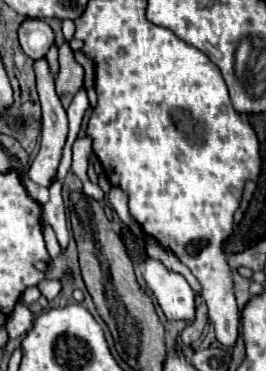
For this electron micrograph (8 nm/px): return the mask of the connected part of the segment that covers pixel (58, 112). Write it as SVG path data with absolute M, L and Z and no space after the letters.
M44 57L34 61L34 73L36 73L36 89L38 89L40 105L42 105L42 141L40 141L38 155L34 157L34 161L30 163L30 167L24 169L22 177L32 179L38 185L50 187L52 177L56 174L60 157L62 157L62 147L64 147L66 133L68 133L68 119L66 119L66 111L64 111L64 107L62 107L62 103L60 103L60 99L58 99L58 95L54 91L54 75L50 73L48 61Z

